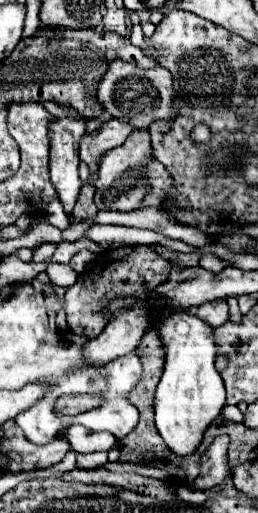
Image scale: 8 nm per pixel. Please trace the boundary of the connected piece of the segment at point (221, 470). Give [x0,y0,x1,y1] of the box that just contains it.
[191,435,229,491]

